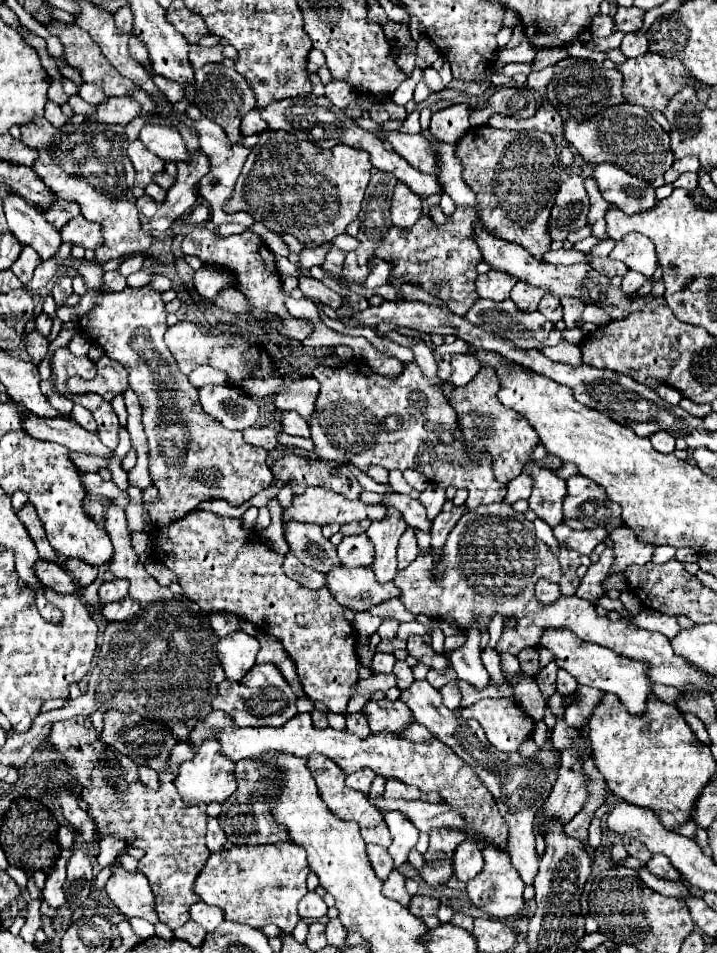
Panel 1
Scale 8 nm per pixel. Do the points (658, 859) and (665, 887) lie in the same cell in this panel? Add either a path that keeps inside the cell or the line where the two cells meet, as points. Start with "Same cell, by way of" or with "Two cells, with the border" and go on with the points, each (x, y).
Two cells, with the border (646, 869), (652, 875), (658, 876), (659, 878), (664, 878), (665, 880), (670, 880), (671, 882), (682, 881)

